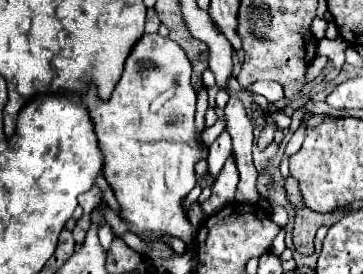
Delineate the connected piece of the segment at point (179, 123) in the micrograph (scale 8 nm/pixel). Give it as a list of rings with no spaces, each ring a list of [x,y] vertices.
[[[145,33],[131,49],[111,99],[99,99],[95,87],[89,87],[83,97],[95,121],[99,147],[105,153],[103,175],[115,191],[115,197],[121,205],[121,217],[129,223],[129,229],[143,239],[147,239],[147,235],[153,235],[153,239],[169,235],[179,237],[185,243],[193,241],[197,229],[187,221],[181,209],[181,199],[195,187],[197,179],[193,167],[197,161],[207,157],[207,149],[203,149],[201,135],[193,125],[195,91],[191,87],[191,63],[185,51],[169,37],[161,37],[159,33]]]

